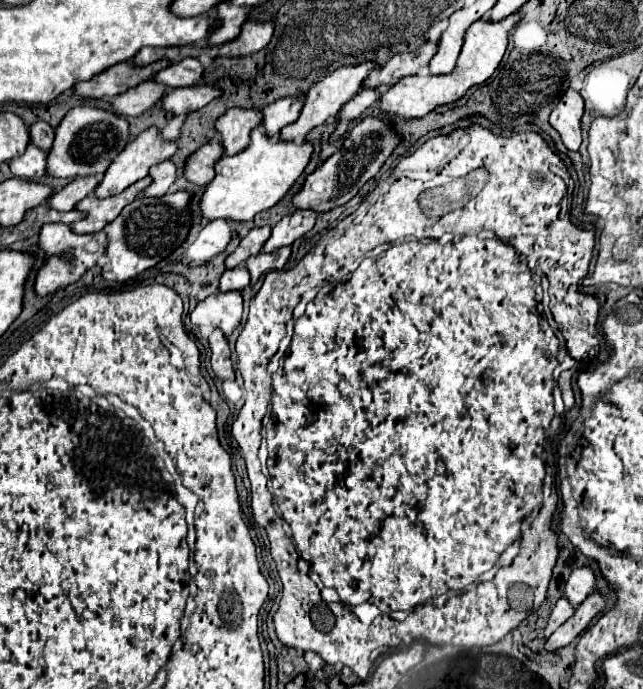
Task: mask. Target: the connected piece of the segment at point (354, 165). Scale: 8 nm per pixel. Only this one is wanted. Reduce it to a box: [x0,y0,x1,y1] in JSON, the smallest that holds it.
[291,118,399,212]

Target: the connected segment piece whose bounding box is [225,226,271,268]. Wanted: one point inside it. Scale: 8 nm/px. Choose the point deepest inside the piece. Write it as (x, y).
(252, 243)

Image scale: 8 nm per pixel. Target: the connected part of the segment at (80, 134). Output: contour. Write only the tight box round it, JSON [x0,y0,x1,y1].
[47,106,129,178]

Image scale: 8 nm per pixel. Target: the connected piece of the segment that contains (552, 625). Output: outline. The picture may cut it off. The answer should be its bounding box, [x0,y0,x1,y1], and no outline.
[545,598,575,636]

